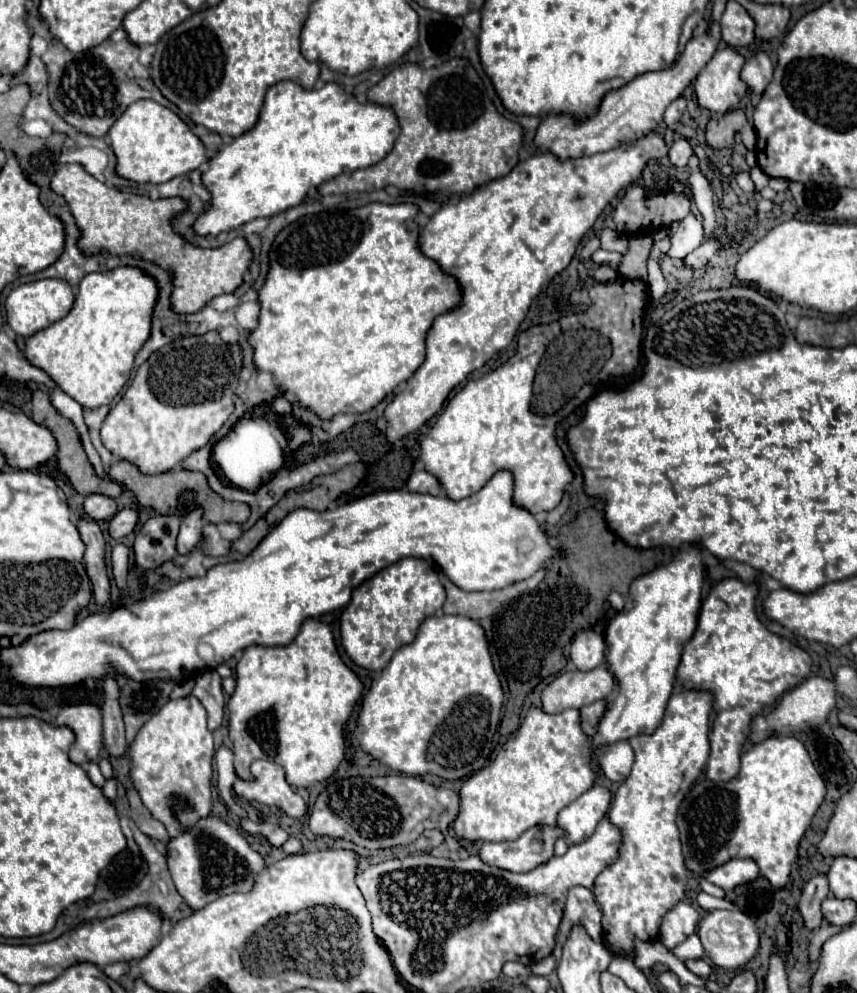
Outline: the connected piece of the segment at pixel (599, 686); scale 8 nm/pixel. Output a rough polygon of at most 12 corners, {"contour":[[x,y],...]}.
{"contour":[[603,666],[561,672],[541,694],[557,714],[611,696],[615,678]]}

